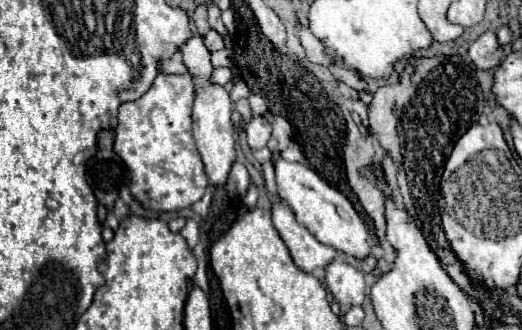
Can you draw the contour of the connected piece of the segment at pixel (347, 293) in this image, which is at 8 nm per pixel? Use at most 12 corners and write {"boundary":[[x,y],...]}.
{"boundary":[[349,263],[327,265],[325,283],[341,305],[361,305],[365,279]]}

